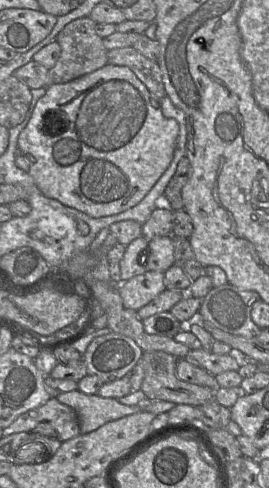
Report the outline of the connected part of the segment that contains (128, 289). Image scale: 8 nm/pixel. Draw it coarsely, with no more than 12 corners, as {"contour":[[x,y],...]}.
{"contour":[[146,271],[119,283],[136,312],[165,289],[164,273]]}

